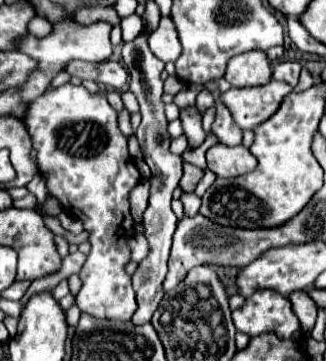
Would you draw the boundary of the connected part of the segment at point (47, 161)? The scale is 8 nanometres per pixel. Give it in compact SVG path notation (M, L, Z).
M66 83L66 85L58 87L58 89L48 89L48 91L46 91L44 95L40 95L36 101L32 101L32 103L30 103L30 109L28 109L26 117L24 117L24 125L26 125L26 129L28 129L30 137L32 137L34 149L38 151L38 167L40 167L40 173L46 177L46 185L48 185L50 195L56 197L56 199L62 203L62 207L64 207L66 211L70 211L76 219L80 219L82 225L84 225L84 229L88 231L88 241L90 241L92 249L90 249L90 253L88 253L88 263L84 263L84 267L80 269L82 287L80 287L80 291L78 291L78 295L76 295L76 305L78 305L84 313L90 313L92 317L98 317L98 319L130 321L132 315L134 315L134 311L136 311L136 295L134 295L134 289L132 289L130 275L124 271L124 267L126 267L128 261L130 261L128 239L134 235L134 219L132 219L132 215L130 215L130 201L128 201L128 195L130 195L130 191L138 185L138 181L140 181L140 171L136 169L136 165L134 165L134 161L132 161L132 157L130 157L130 153L128 153L126 137L124 137L122 131L118 129L118 121L116 121L116 111L114 111L114 107L106 101L104 93L92 95L92 93L88 93L82 85Z

